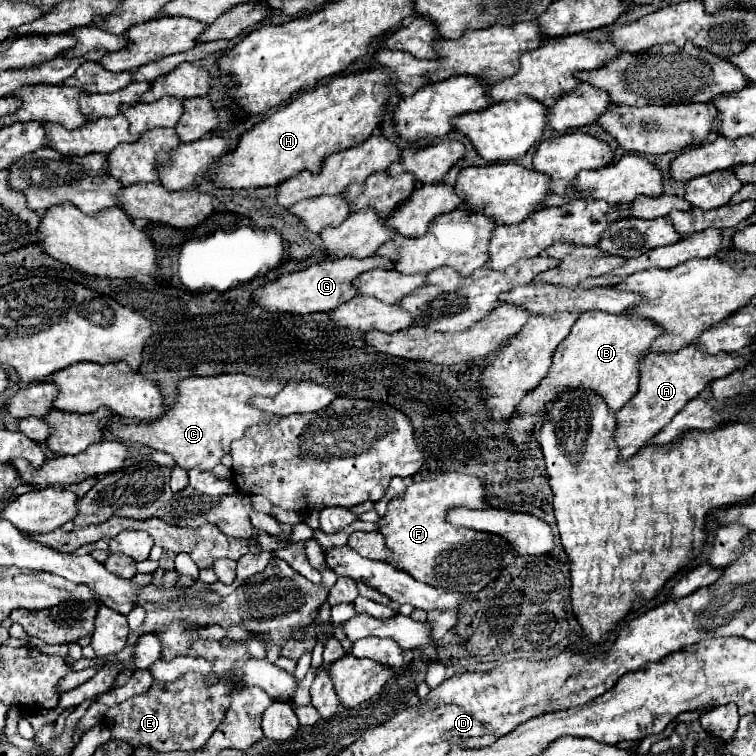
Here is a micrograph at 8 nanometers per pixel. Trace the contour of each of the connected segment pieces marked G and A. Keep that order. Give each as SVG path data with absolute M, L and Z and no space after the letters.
M372 256L372 258L328 258L324 262L312 264L306 270L292 272L286 276L280 276L276 282L268 282L266 286L256 290L256 302L266 308L268 312L292 312L292 314L308 314L308 312L330 312L338 308L340 304L348 302L356 296L354 278L362 272L374 270L374 268L394 268L394 264L388 258Z
M694 344L682 348L678 352L656 354L650 352L640 362L640 388L634 398L624 404L616 412L616 444L620 448L620 458L626 460L634 456L642 446L646 446L684 406L688 400L696 398L710 382L716 378L728 376L734 370L744 368L752 360L754 352L746 350L744 354L728 354L718 352L716 356L708 356L708 352L700 352Z

